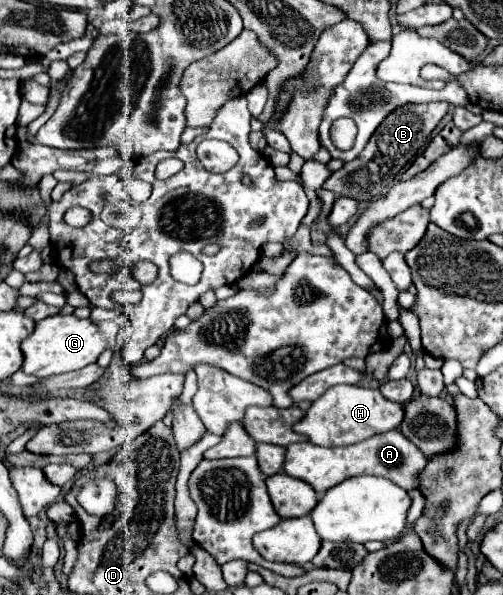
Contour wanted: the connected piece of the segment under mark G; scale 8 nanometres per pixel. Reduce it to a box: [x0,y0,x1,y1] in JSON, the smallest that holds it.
[21,315,107,377]

